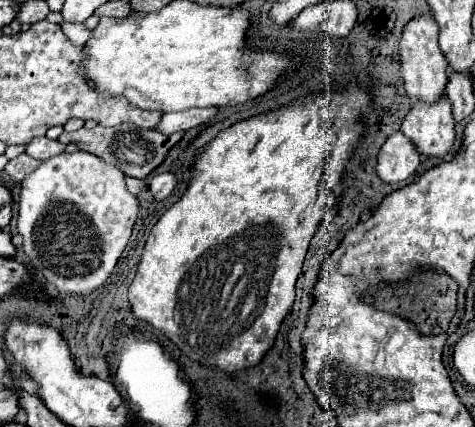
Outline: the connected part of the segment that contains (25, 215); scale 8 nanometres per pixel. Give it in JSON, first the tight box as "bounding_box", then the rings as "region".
{"bounding_box":[17,150,139,294],"region":[[[79,150],[75,154],[63,152],[53,156],[21,182],[17,230],[23,236],[23,250],[31,258],[37,276],[57,292],[87,294],[103,286],[129,242],[137,216],[139,200],[127,190],[121,170],[89,152]]]}

